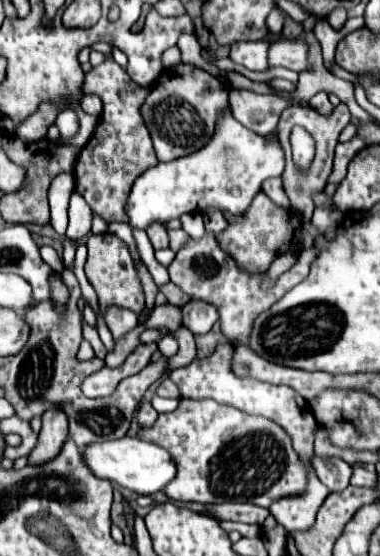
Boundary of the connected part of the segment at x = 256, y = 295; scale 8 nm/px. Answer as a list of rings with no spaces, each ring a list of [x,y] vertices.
[[[205,231],[205,235],[199,237],[199,239],[193,239],[193,237],[187,239],[187,243],[179,249],[179,253],[175,255],[173,263],[169,265],[169,275],[171,275],[171,281],[175,285],[179,285],[187,295],[191,295],[195,299],[209,301],[209,303],[219,307],[219,321],[223,325],[223,333],[235,345],[243,345],[245,343],[245,339],[247,339],[247,335],[251,331],[253,319],[261,311],[269,309],[293,285],[299,283],[299,281],[295,281],[297,275],[291,273],[293,277],[281,275],[273,283],[271,289],[267,289],[267,291],[261,289],[261,283],[265,281],[267,273],[251,275],[249,271],[243,271],[225,251],[221,251],[215,233],[209,233],[209,231]]]

